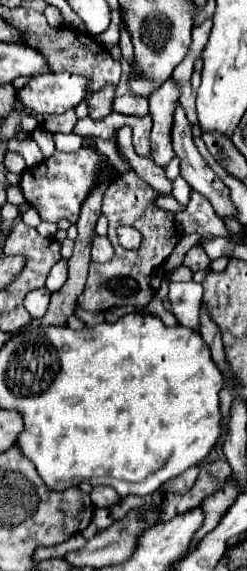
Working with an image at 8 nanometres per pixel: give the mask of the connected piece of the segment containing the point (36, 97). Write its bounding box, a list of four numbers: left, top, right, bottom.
[18,73,90,113]

